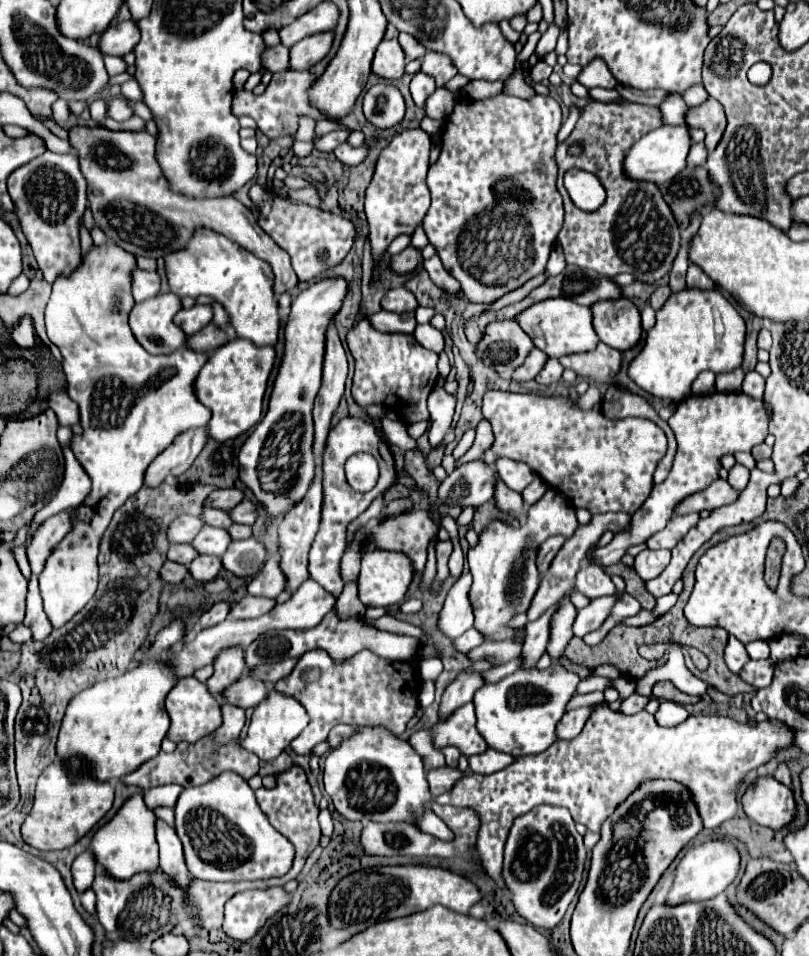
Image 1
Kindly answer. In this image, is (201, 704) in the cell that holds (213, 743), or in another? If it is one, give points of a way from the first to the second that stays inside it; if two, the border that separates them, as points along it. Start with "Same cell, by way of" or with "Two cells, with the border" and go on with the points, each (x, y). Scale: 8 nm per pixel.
Two cells, with the border (178, 743), (199, 742), (200, 738), (204, 738), (205, 735), (212, 734), (214, 730), (217, 730), (222, 725), (221, 705)

